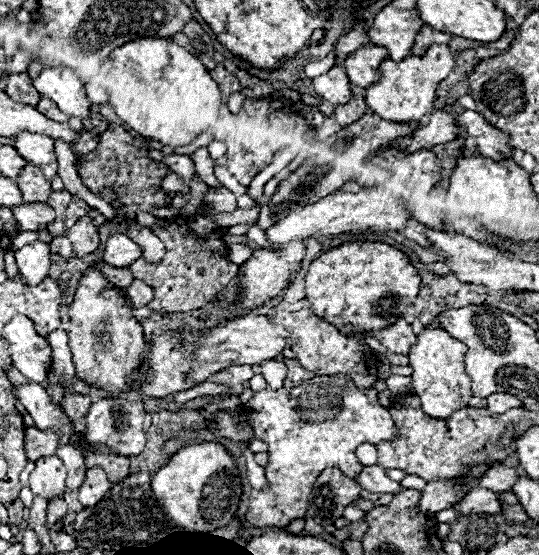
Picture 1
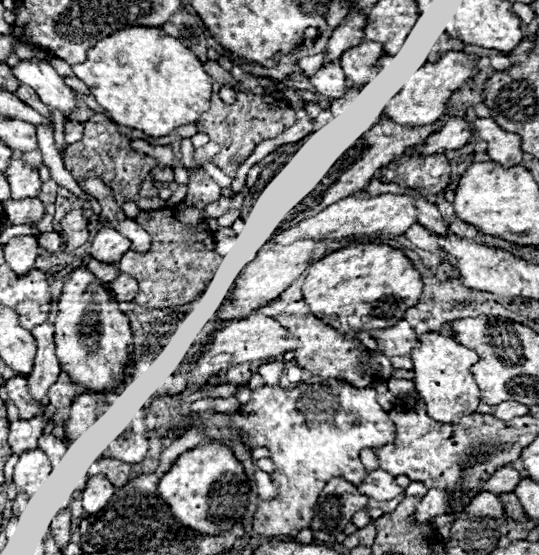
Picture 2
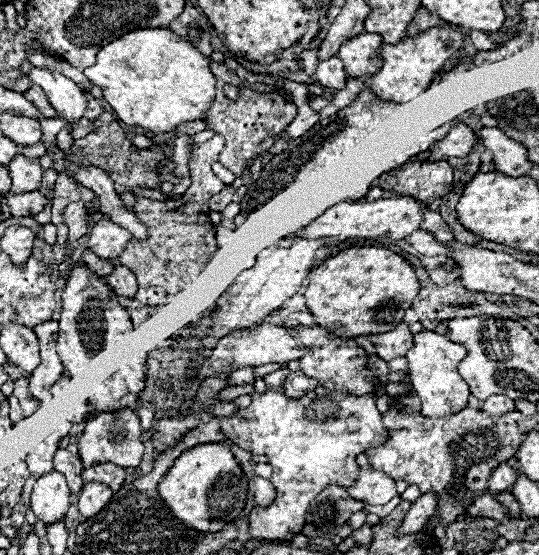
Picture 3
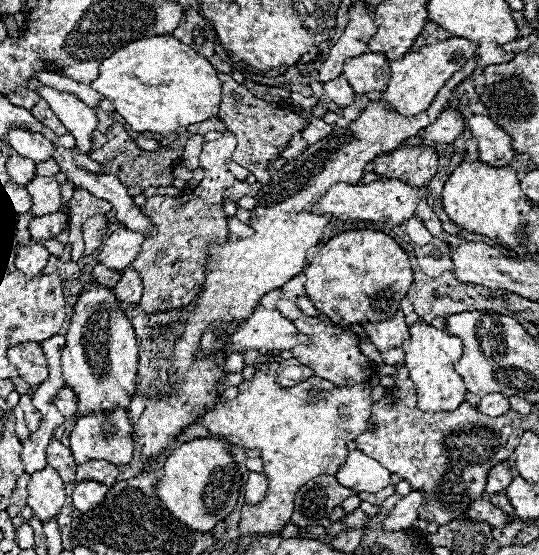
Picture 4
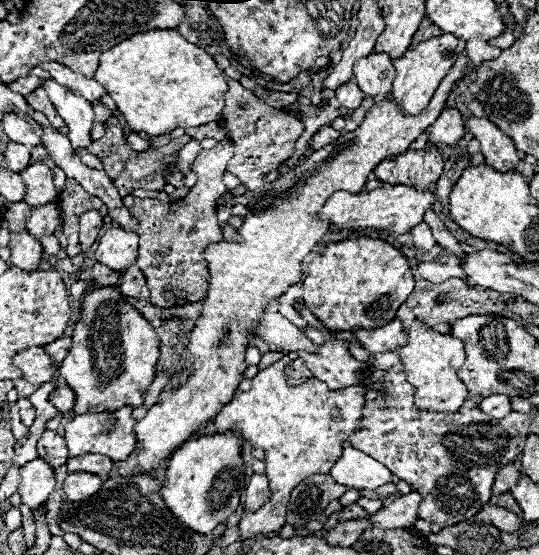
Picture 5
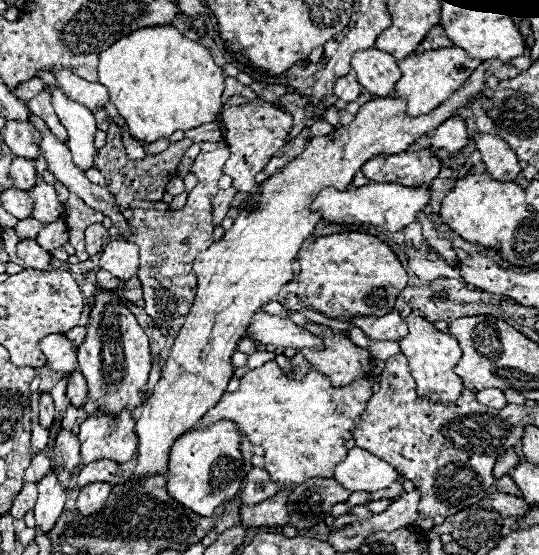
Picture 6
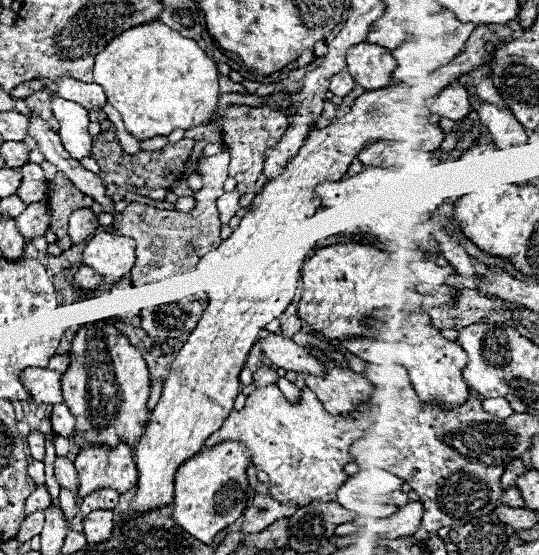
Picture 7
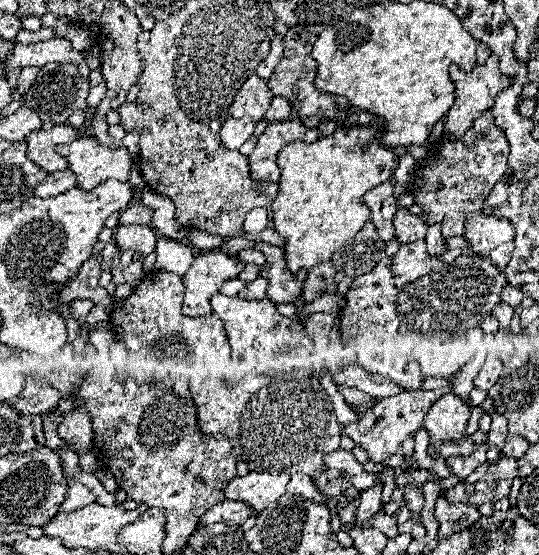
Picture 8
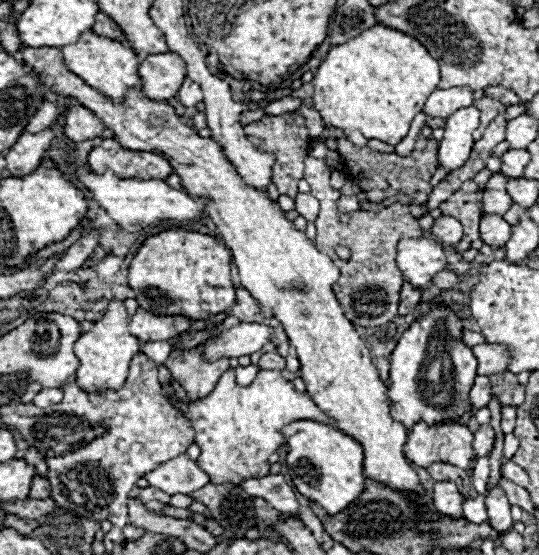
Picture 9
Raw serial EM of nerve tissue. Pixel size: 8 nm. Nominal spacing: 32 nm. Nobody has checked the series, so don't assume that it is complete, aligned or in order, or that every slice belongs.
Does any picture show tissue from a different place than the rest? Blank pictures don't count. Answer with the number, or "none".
8

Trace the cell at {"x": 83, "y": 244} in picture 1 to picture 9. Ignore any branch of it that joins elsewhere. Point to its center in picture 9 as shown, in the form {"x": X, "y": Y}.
{"x": 447, "y": 229}

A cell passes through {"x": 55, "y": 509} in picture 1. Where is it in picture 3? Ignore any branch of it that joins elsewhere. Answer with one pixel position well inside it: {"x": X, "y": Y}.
{"x": 56, "y": 533}

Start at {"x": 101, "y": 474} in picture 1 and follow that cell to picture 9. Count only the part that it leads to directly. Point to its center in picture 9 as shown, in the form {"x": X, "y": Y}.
{"x": 446, "y": 499}

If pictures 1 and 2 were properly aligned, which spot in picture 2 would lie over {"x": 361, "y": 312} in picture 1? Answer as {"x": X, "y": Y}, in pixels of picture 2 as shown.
{"x": 359, "y": 312}

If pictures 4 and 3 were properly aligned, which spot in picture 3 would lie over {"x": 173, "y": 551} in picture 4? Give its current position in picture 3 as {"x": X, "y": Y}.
{"x": 180, "y": 550}

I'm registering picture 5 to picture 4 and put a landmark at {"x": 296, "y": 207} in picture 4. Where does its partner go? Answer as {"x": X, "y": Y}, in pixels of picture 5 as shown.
{"x": 290, "y": 216}

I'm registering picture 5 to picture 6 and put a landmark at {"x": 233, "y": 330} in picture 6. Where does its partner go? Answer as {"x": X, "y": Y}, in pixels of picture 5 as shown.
{"x": 249, "y": 323}

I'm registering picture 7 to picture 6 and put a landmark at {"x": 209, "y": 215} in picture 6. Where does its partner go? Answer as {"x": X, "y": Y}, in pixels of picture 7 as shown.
{"x": 216, "y": 218}

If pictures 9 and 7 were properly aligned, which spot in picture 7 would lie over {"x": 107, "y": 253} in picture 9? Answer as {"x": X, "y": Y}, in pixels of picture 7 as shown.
{"x": 430, "y": 260}

